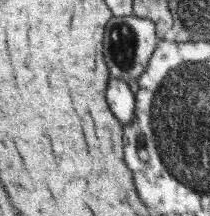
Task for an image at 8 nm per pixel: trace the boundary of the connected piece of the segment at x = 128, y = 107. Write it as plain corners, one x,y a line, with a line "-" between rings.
111,77
108,81
107,101
111,105
112,112
122,121
122,124
130,124
136,117
136,97
130,90
130,84
126,79

